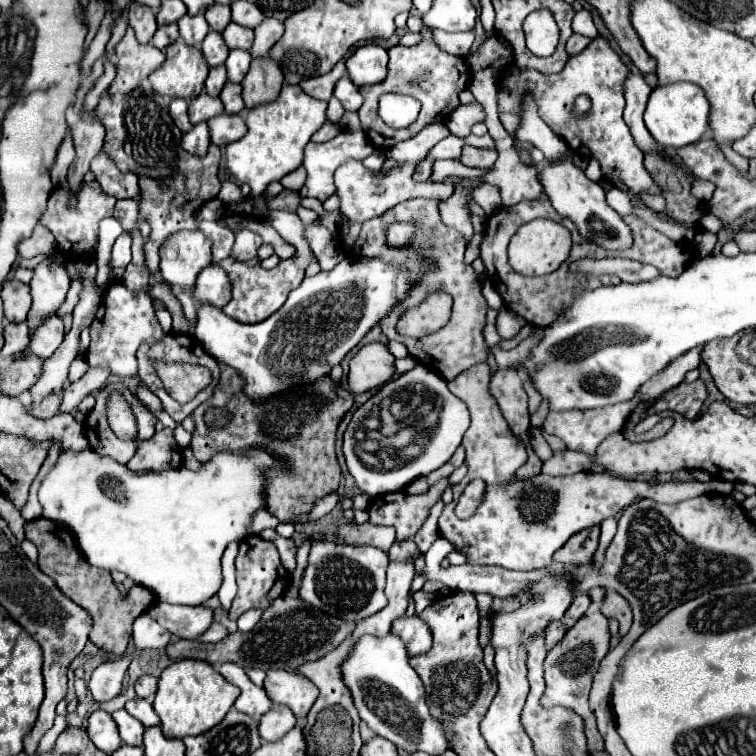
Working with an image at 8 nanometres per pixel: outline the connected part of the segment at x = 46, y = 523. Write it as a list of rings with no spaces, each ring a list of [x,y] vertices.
[[[36,519],[36,521],[30,521],[26,523],[26,537],[30,541],[36,543],[40,555],[38,555],[38,567],[42,567],[42,571],[46,571],[48,575],[52,575],[58,583],[58,587],[74,601],[78,603],[80,607],[84,607],[92,619],[94,619],[94,627],[90,631],[90,641],[112,653],[112,655],[118,655],[122,657],[126,653],[126,647],[128,647],[128,639],[132,635],[132,621],[144,613],[146,609],[152,607],[152,603],[156,601],[154,593],[148,591],[146,587],[140,587],[140,585],[134,585],[128,595],[124,597],[116,585],[112,583],[112,577],[110,577],[110,571],[106,569],[100,569],[100,567],[94,567],[90,565],[78,551],[78,545],[76,545],[76,539],[72,539],[70,531],[66,525],[60,525],[60,523],[54,523],[50,519]]]

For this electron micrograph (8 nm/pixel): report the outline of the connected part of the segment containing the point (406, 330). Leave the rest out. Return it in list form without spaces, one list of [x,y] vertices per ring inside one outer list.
[[[438,291],[430,295],[420,307],[406,311],[396,325],[396,331],[400,335],[422,339],[442,329],[448,323],[450,313],[452,313],[450,295]]]

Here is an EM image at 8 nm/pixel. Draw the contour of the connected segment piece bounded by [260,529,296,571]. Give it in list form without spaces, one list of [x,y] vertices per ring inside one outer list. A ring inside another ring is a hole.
[[[274,529],[262,531],[260,537],[272,541],[272,543],[278,547],[278,553],[280,553],[280,557],[282,557],[282,565],[284,565],[288,571],[294,571],[294,567],[296,567],[296,545],[294,545],[294,541],[276,535]]]

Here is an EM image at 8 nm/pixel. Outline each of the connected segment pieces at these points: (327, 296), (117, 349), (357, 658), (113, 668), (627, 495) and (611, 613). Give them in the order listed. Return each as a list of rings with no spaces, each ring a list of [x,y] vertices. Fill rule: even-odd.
[[[348,255],[342,259],[332,271],[320,271],[314,277],[304,277],[300,287],[290,291],[286,303],[272,313],[268,319],[260,321],[258,325],[244,325],[228,315],[222,313],[222,309],[210,307],[200,303],[198,319],[196,319],[196,337],[216,361],[230,365],[236,369],[238,375],[244,379],[244,393],[256,401],[262,403],[278,393],[284,393],[294,387],[304,387],[308,383],[314,383],[316,379],[328,375],[334,365],[338,365],[350,349],[354,349],[362,337],[378,325],[400,301],[404,301],[410,293],[410,289],[428,273],[428,267],[396,267],[392,263],[386,263],[382,257],[366,259],[366,257],[354,257]]]
[[[122,283],[108,285],[102,301],[106,315],[102,321],[94,321],[90,325],[92,343],[88,347],[88,363],[90,367],[108,365],[108,371],[118,377],[136,377],[138,365],[136,365],[136,351],[142,343],[158,343],[164,337],[164,331],[156,319],[152,299],[142,291],[130,291]]]
[[[388,633],[382,639],[372,637],[372,635],[364,635],[364,639],[358,641],[358,645],[350,653],[350,657],[342,663],[342,677],[346,679],[346,685],[352,691],[352,697],[354,697],[354,703],[358,707],[360,719],[366,721],[366,725],[376,735],[392,741],[398,749],[404,749],[408,753],[426,751],[430,755],[442,755],[444,751],[448,751],[452,747],[452,735],[446,733],[446,727],[440,719],[430,715],[430,709],[426,705],[424,683],[422,683],[420,675],[410,667],[406,647],[400,639],[396,639],[396,635]]]
[[[124,655],[118,661],[108,661],[94,669],[92,679],[88,683],[88,689],[94,695],[94,701],[102,703],[102,701],[110,701],[116,695],[120,695],[128,665],[130,665],[130,659],[128,659],[128,655]]]
[[[476,363],[474,367],[462,371],[456,379],[448,383],[450,391],[466,403],[472,423],[462,439],[462,445],[466,449],[468,473],[458,485],[454,485],[454,501],[444,507],[438,519],[438,529],[444,539],[452,541],[458,551],[470,557],[472,565],[500,565],[516,571],[544,569],[550,567],[552,555],[570,539],[570,535],[586,527],[600,525],[608,517],[616,517],[624,507],[628,507],[636,499],[650,497],[658,503],[678,503],[682,499],[706,495],[710,491],[728,495],[734,489],[730,481],[668,481],[648,485],[646,481],[630,481],[614,477],[610,473],[594,475],[590,471],[582,471],[570,477],[538,475],[526,481],[512,481],[516,469],[526,463],[528,453],[522,441],[510,431],[506,419],[502,417],[496,405],[496,399],[490,395],[488,385],[488,363]],[[470,477],[482,477],[488,483],[488,491],[484,503],[478,507],[474,517],[458,519],[454,515],[454,507],[458,495],[464,491]]]
[[[608,591],[606,599],[604,599],[604,605],[602,605],[602,613],[620,623],[620,635],[628,633],[628,629],[632,625],[632,609],[622,595],[618,595],[614,591]]]

